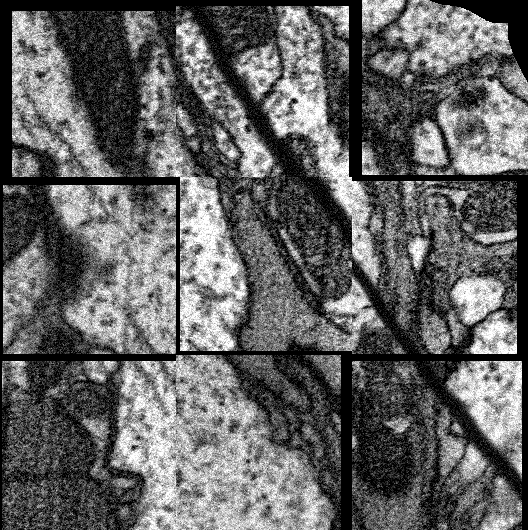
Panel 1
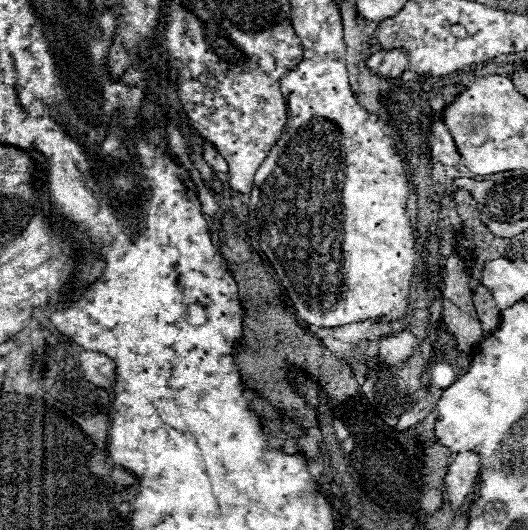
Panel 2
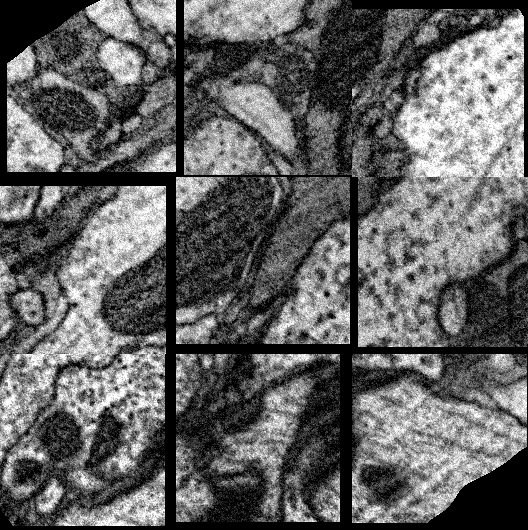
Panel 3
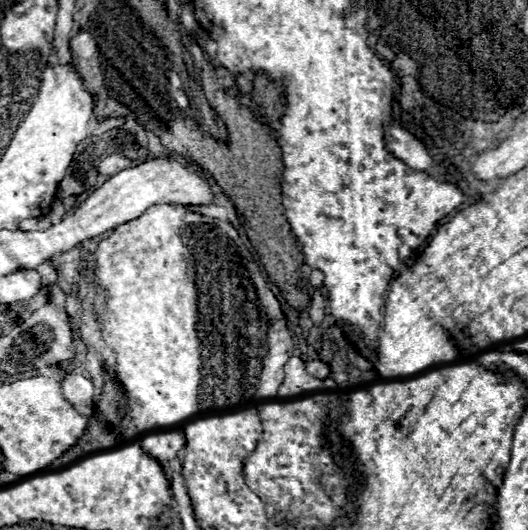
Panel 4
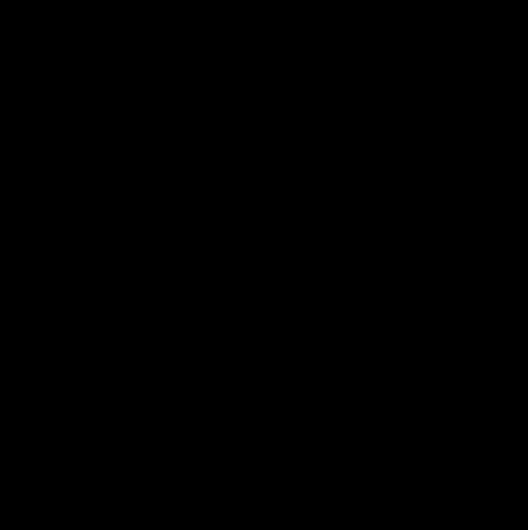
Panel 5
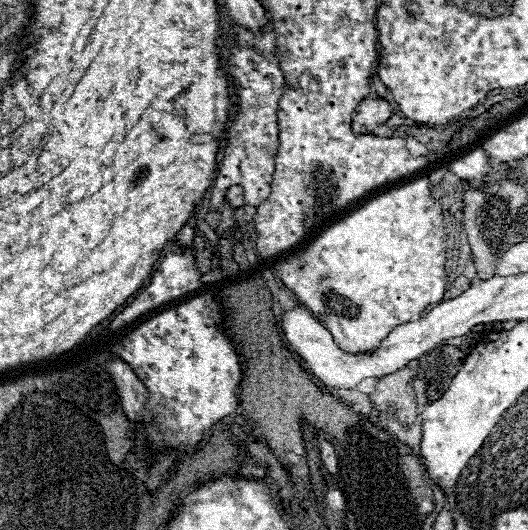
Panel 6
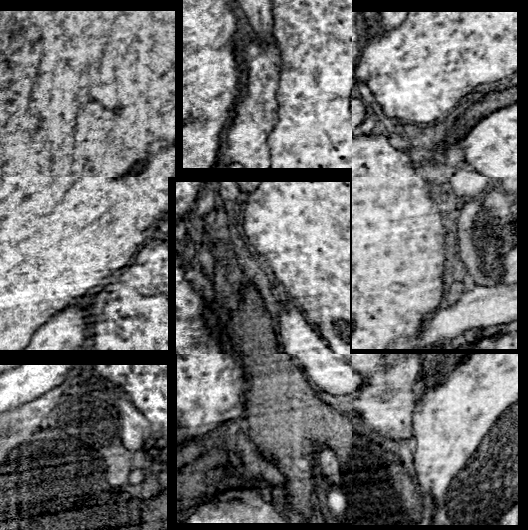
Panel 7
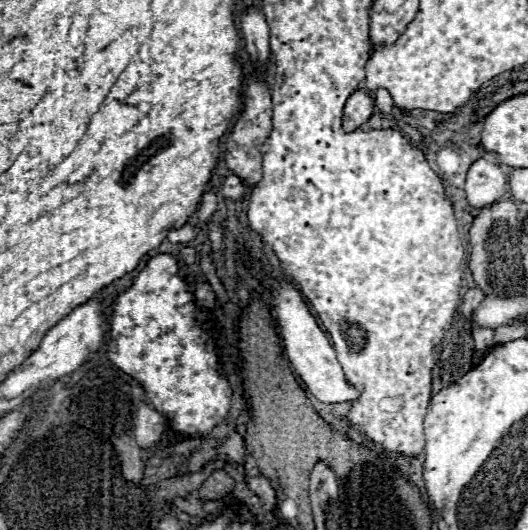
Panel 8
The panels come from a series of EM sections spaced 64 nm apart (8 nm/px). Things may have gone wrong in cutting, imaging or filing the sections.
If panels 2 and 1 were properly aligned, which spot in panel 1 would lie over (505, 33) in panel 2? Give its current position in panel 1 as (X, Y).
(502, 39)

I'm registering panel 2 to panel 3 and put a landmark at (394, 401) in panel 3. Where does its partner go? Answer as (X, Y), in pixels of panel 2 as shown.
(69, 275)

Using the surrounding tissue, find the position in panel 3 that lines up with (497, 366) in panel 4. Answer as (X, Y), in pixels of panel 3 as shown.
(297, 517)

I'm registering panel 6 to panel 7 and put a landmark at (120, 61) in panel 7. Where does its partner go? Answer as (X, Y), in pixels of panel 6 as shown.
(126, 59)

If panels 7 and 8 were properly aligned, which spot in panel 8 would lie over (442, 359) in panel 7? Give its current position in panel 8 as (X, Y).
(453, 364)

